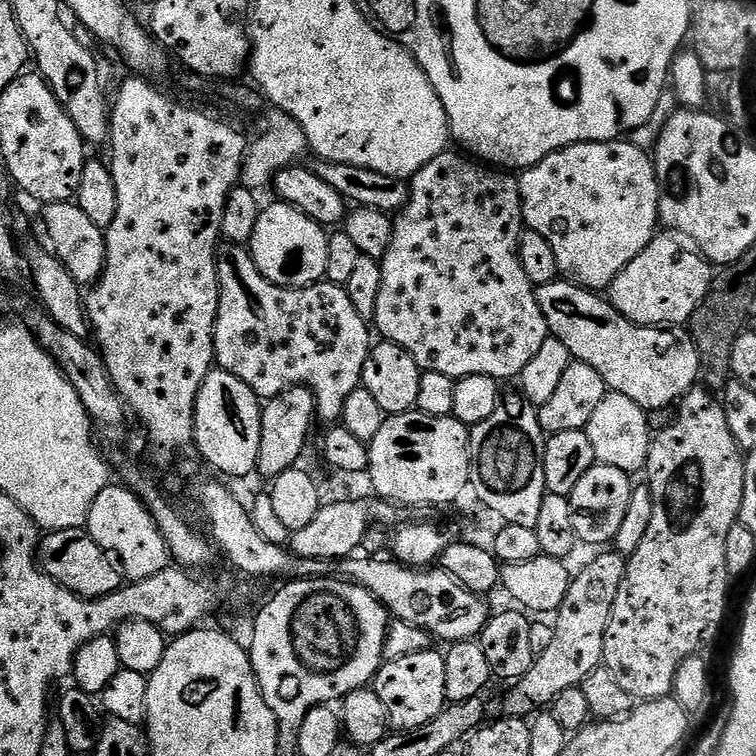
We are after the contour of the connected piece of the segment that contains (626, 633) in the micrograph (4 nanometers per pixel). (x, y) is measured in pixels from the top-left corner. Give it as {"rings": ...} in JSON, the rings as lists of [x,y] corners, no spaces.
{"rings":[[[700,386],[687,392],[678,401],[676,421],[652,437],[646,486],[654,502],[654,514],[650,514],[650,527],[638,550],[627,557],[626,574],[622,586],[618,586],[610,622],[606,622],[603,667],[618,678],[618,686],[636,702],[655,702],[673,695],[678,666],[701,651],[700,647],[719,630],[728,608],[726,537],[742,510],[746,456],[734,442],[730,426],[726,426],[723,403],[711,395],[715,396]]]}

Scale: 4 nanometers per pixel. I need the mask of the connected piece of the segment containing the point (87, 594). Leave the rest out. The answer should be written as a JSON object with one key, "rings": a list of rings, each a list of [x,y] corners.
{"rings":[[[84,528],[47,533],[40,541],[38,563],[45,574],[54,578],[54,582],[66,586],[66,590],[85,600],[109,596],[119,590],[126,580],[120,565],[106,550],[102,550],[102,546],[98,546],[98,542],[94,542],[94,538]]]}

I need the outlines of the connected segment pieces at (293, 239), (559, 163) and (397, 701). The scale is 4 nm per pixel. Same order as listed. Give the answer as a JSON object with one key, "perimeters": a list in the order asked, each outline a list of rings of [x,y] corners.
{"perimeters":[[[[283,202],[261,207],[258,226],[250,241],[252,261],[270,282],[283,288],[309,288],[326,277],[329,233],[325,225],[314,222],[302,210]]],[[[627,139],[606,140],[602,144],[575,144],[550,154],[533,168],[519,173],[520,201],[525,225],[542,234],[554,250],[557,269],[573,284],[593,290],[607,290],[614,278],[657,235],[660,219],[660,183],[654,160],[647,151],[638,149]]],[[[436,650],[406,654],[406,658],[381,663],[376,673],[374,687],[382,706],[386,706],[388,723],[395,731],[409,732],[418,726],[426,726],[448,704],[446,694],[446,662]]]]}

